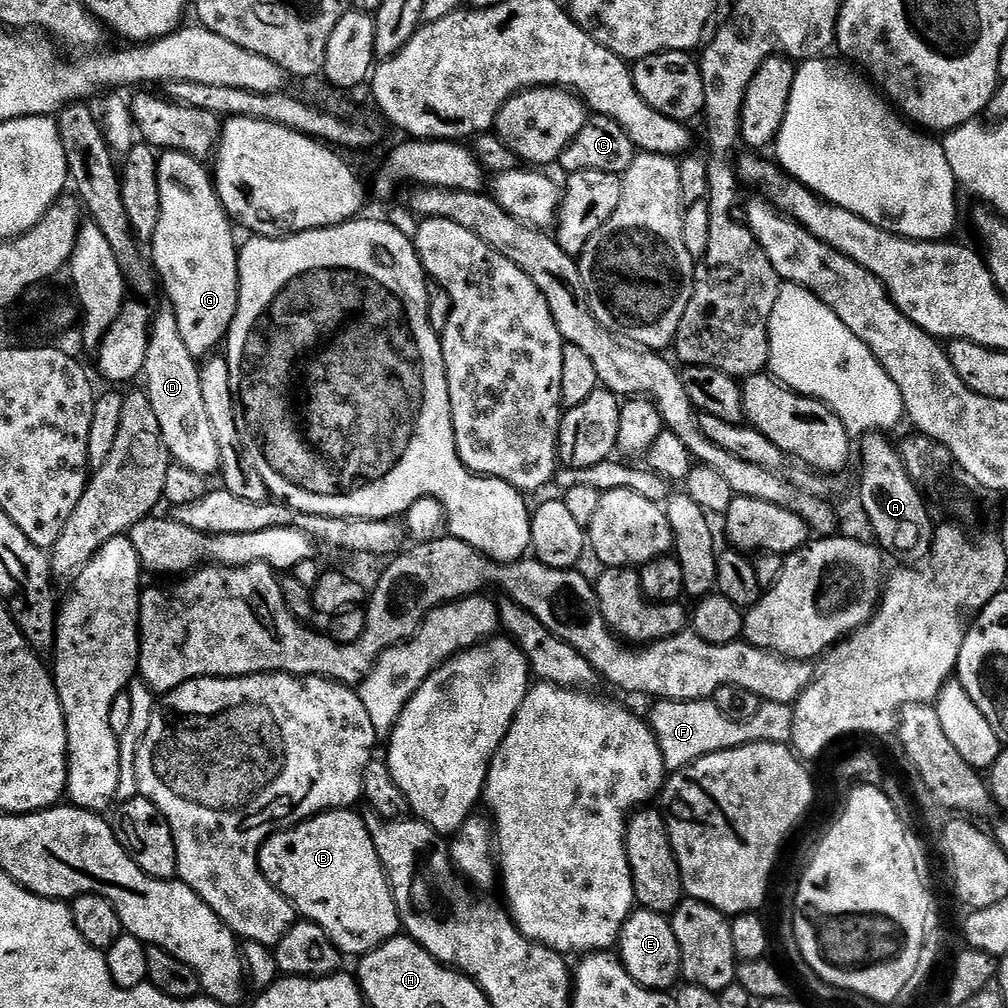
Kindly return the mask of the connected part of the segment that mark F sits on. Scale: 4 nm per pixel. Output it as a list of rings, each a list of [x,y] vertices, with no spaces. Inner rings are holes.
[[[661,700],[653,703],[650,727],[662,750],[665,769],[675,770],[692,764],[698,758],[744,744],[788,744],[792,739],[793,705],[778,702],[761,703],[750,722],[734,722],[707,700]]]

